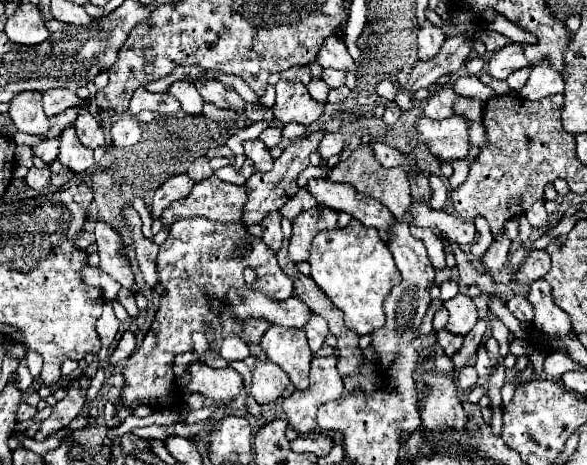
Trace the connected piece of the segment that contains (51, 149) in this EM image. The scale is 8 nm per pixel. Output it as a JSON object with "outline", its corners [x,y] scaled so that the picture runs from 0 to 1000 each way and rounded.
{"outline":[[[101,295],[94,299],[73,299],[66,312],[56,316],[56,329],[73,342],[77,351],[90,351],[97,342],[97,325],[101,325]]]}

